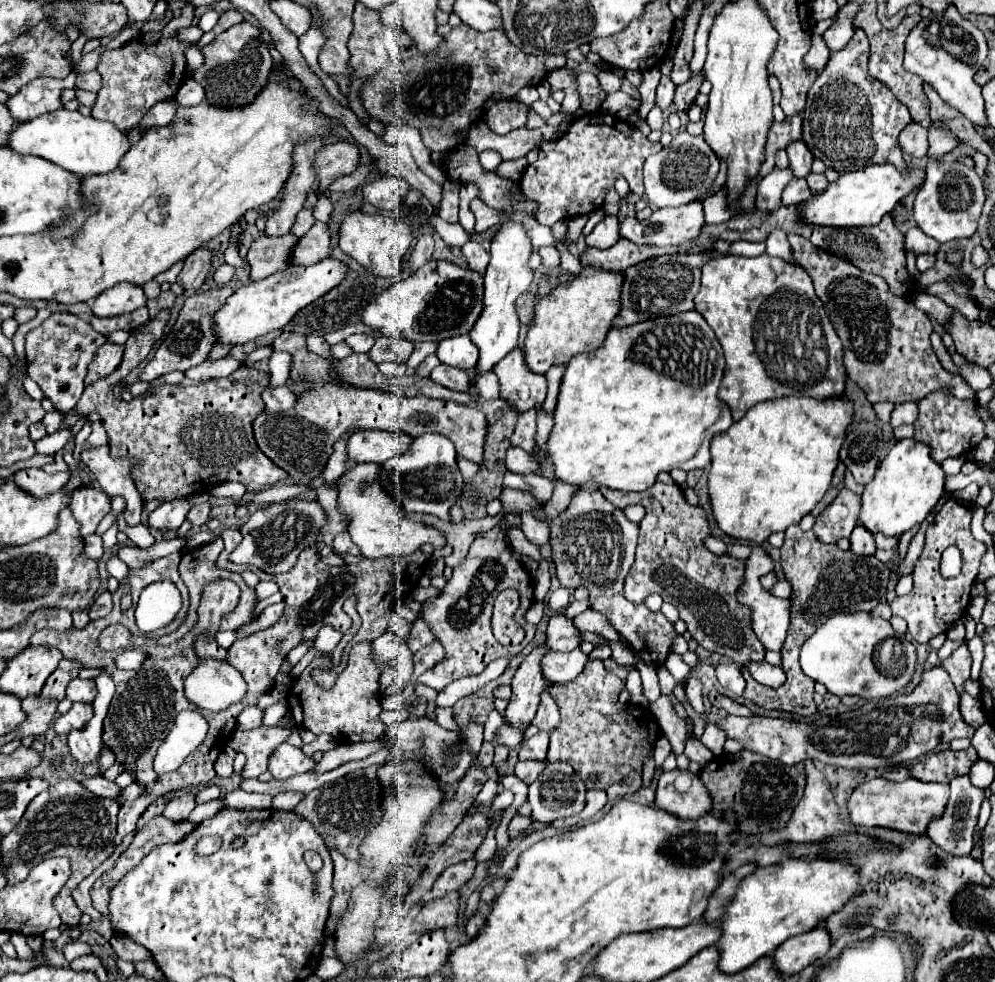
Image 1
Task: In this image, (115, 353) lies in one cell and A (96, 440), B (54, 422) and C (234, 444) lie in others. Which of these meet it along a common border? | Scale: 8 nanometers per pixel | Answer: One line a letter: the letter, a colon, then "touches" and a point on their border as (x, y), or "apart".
A: apart
B: apart
C: touches (112, 373)

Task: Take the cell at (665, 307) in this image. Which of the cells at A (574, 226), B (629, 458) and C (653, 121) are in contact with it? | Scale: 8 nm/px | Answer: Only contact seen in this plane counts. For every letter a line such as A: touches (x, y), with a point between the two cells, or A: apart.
A: apart
B: touches (653, 319)
C: apart

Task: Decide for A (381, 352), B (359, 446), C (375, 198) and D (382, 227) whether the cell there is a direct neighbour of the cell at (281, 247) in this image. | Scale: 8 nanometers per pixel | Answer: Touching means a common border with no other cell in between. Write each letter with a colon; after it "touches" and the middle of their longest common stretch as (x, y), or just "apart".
A: apart
B: apart
C: apart
D: apart

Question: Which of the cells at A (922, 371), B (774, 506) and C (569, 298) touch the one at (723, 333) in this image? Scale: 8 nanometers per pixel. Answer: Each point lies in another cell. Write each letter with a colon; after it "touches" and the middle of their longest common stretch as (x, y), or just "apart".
A: touches (827, 316)
B: touches (787, 396)
C: apart

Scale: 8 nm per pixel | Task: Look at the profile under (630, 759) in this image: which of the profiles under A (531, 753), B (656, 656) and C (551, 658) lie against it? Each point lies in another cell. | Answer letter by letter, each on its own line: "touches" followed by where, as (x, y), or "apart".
A: touches (548, 747)
B: apart
C: touches (574, 677)

